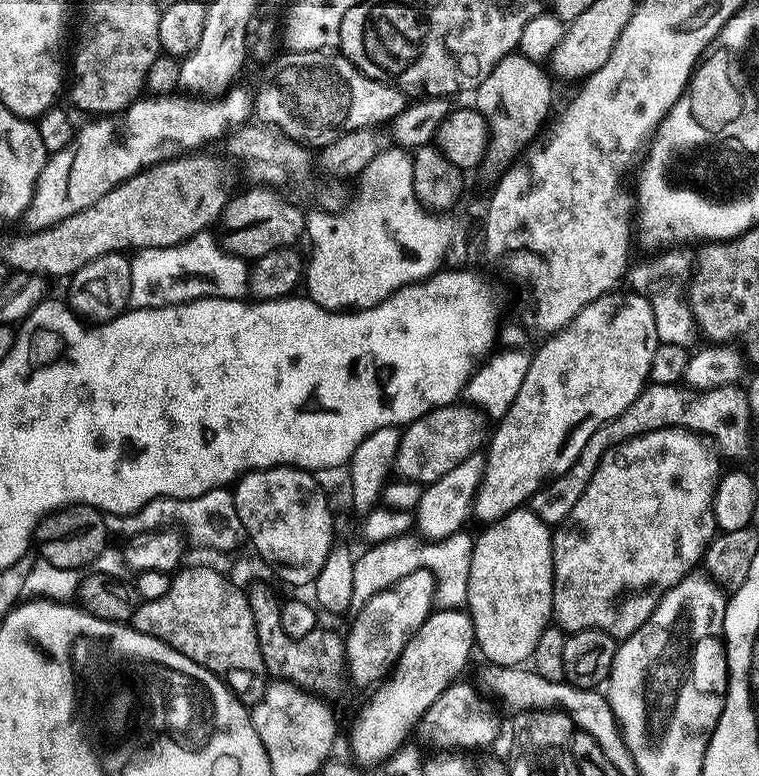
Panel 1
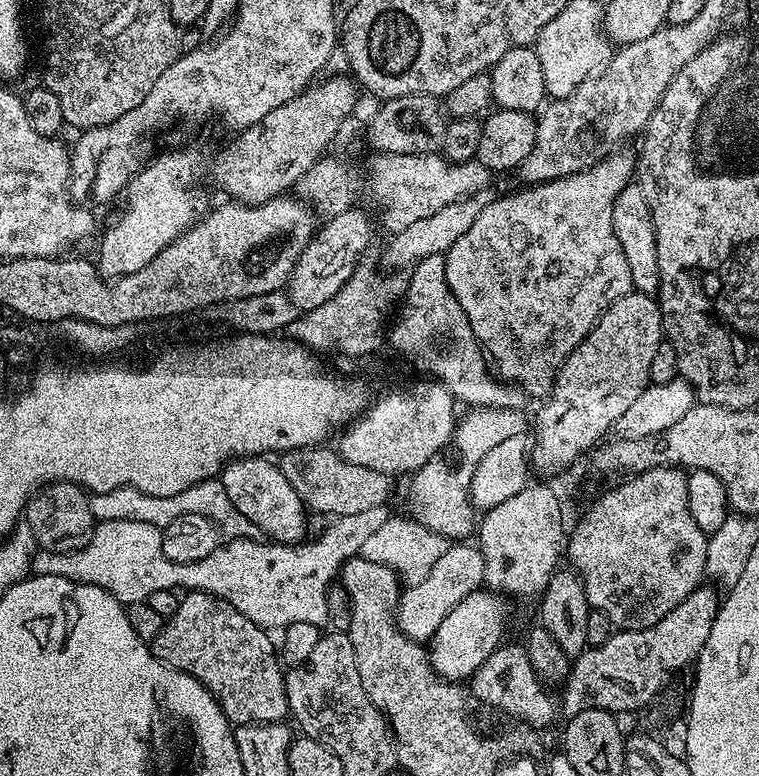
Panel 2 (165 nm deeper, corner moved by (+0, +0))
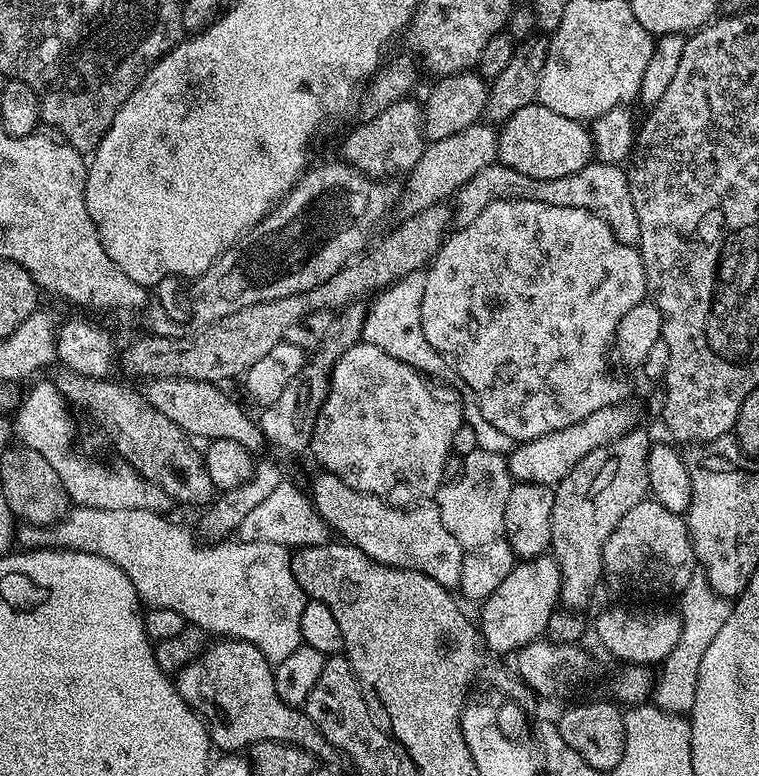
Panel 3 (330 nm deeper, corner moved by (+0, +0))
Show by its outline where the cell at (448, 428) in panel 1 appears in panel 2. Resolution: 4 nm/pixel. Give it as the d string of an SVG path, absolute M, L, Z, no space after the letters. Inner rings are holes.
M316 446L311 451L306 448L282 451L278 463L282 474L286 474L286 482L298 490L298 498L302 498L305 509L325 512L328 518L359 514L361 510L383 508L389 503L393 480L389 473L358 466L344 459L339 451L332 449L331 452L328 446Z

